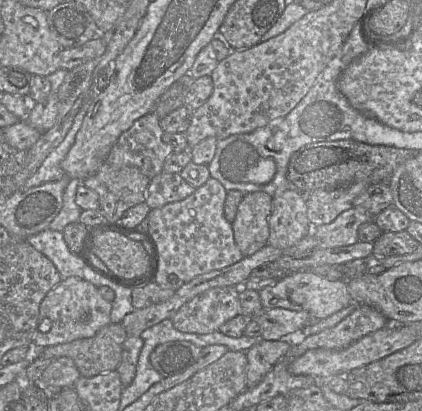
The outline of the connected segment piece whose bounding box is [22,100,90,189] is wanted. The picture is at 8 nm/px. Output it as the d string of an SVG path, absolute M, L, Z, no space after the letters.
M89 100L82 104L64 140L46 157L37 171L25 181L22 189L30 189L46 182L56 181L64 176L61 164L75 142L77 132L81 128L89 107Z

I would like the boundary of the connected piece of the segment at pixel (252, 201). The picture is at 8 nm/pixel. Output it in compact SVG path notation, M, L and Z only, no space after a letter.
M257 191L244 195L232 222L234 240L244 256L249 256L268 244L269 217L273 198Z

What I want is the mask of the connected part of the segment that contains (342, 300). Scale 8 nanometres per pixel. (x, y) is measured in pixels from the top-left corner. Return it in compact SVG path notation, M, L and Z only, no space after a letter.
M309 270L290 272L279 279L275 285L266 286L258 292L264 309L304 310L313 320L327 318L354 304L346 281L328 280Z

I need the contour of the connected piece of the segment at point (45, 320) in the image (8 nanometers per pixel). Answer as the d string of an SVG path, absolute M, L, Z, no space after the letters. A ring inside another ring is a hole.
M68 277L52 288L39 307L38 327L32 342L33 350L77 339L93 337L100 329L110 324L111 302L105 300L98 288L78 277Z

